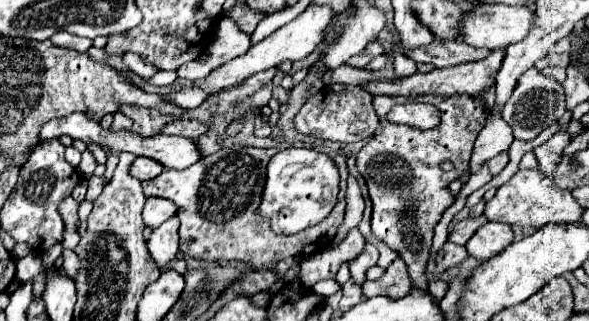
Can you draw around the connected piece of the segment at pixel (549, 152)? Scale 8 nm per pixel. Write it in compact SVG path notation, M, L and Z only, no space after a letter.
M564 131L564 133L552 135L546 143L542 143L540 147L534 149L534 153L536 153L536 157L538 157L538 163L540 163L540 169L542 169L548 177L552 177L554 169L558 167L558 163L560 163L560 159L562 159L562 149L564 149L570 141L572 141L570 133Z

